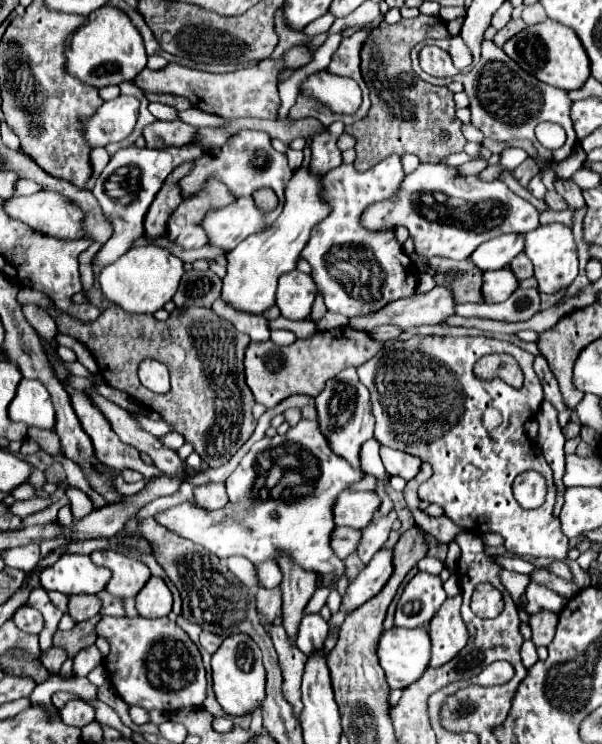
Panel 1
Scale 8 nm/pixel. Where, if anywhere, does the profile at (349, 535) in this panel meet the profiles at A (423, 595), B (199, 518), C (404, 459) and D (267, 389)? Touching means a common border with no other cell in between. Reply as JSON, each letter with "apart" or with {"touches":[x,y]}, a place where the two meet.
{"A":"apart","B":{"touches":[332,547]},"C":"apart","D":"apart"}

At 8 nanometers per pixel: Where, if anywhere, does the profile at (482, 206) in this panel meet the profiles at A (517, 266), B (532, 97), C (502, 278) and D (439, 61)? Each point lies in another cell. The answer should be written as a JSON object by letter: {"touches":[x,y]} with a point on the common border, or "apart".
{"A":"apart","B":"apart","C":"apart","D":"apart"}

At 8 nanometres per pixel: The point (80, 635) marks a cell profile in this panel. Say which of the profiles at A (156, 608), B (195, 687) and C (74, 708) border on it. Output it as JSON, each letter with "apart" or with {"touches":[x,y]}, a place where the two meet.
{"A":"apart","B":{"touches":[95,627]},"C":"apart"}

